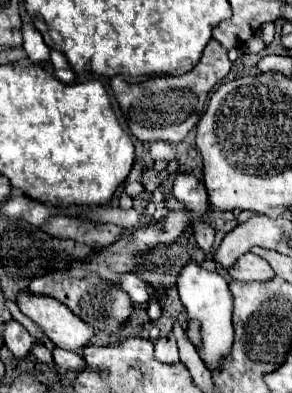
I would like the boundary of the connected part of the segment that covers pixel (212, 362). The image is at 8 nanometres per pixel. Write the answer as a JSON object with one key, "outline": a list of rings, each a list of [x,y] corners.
{"outline":[[[190,262],[182,268],[176,286],[178,286],[180,300],[186,308],[188,322],[200,324],[202,342],[198,346],[198,354],[202,362],[208,366],[208,370],[216,372],[220,370],[222,360],[230,356],[232,342],[234,342],[234,326],[232,326],[234,306],[232,306],[232,294],[228,290],[228,282],[218,272],[206,272],[196,262]]]}

